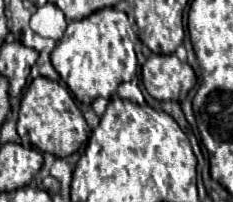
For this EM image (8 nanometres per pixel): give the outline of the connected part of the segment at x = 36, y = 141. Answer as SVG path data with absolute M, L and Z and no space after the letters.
M45 77L33 79L31 85L27 87L20 102L17 131L19 131L19 137L27 141L31 147L43 153L51 153L55 157L69 157L71 153L79 151L79 147L89 137L87 123L79 107L75 105L71 93L59 83Z

